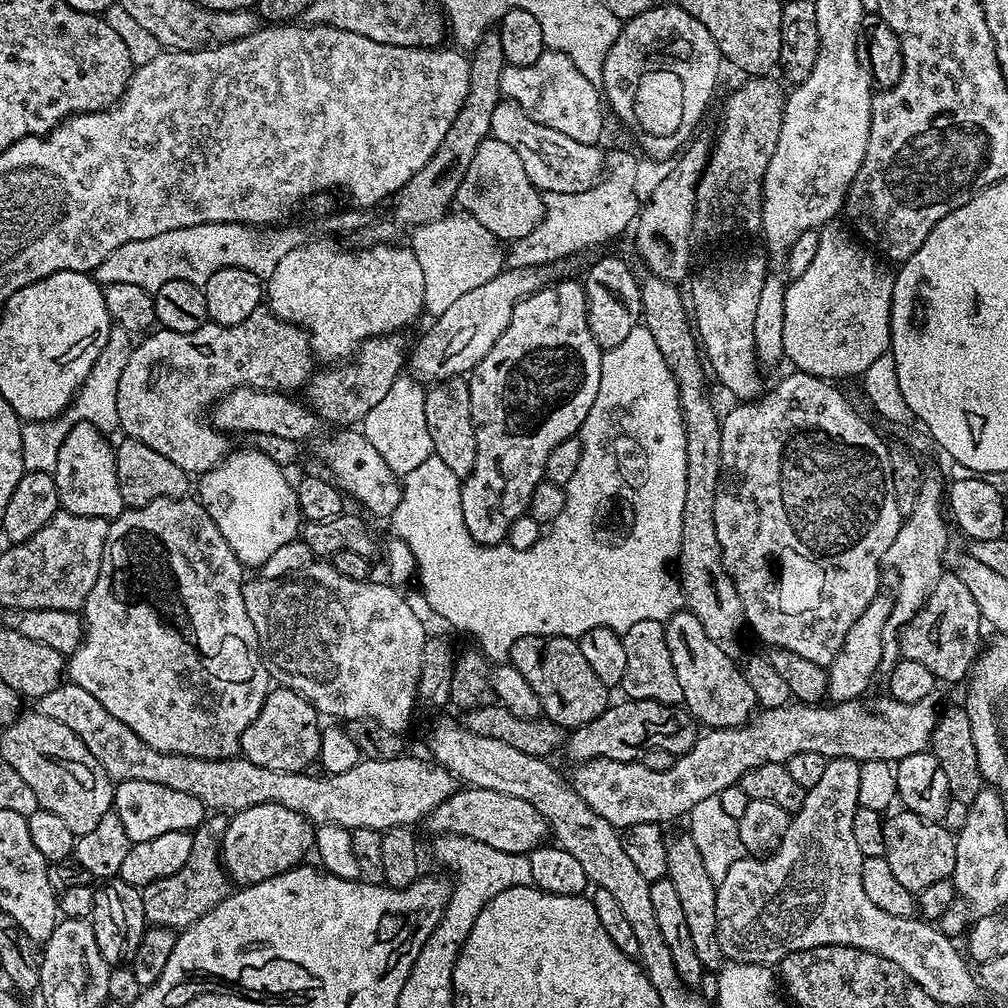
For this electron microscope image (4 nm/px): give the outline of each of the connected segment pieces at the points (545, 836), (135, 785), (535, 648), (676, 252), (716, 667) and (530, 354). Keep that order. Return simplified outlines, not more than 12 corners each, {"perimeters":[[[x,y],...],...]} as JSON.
{"perimeters":[[[461,787],[426,818],[465,836],[527,856],[549,839],[522,798]],[[119,781],[112,806],[133,844],[192,832],[194,794]],[[527,636],[510,663],[566,730],[610,690],[570,636]],[[697,135],[643,201],[636,252],[680,282],[692,260],[696,187],[713,141]],[[692,612],[664,624],[683,707],[708,730],[758,705]],[[583,283],[517,302],[467,377],[478,458],[460,486],[507,541],[550,450],[598,398]]]}

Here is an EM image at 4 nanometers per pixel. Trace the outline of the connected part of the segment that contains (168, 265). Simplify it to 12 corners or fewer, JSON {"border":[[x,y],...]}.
{"border":[[240,223],[120,246],[94,276],[153,294],[226,268],[266,280],[280,249]]}

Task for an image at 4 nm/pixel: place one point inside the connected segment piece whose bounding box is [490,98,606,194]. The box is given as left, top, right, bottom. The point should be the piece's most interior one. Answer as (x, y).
(553, 161)

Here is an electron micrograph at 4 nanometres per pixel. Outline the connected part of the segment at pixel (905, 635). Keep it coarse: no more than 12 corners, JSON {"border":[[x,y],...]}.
{"border":[[946,570],[900,629],[900,655],[961,683],[982,651],[978,602]]}

